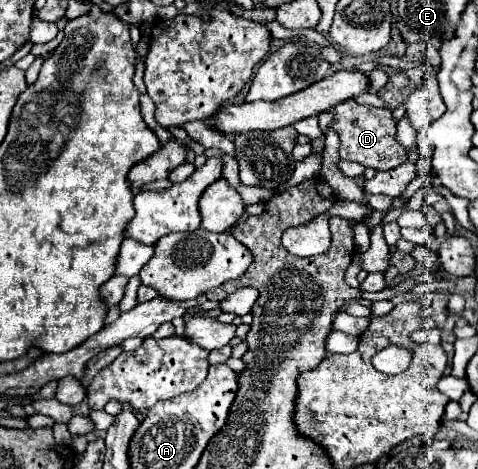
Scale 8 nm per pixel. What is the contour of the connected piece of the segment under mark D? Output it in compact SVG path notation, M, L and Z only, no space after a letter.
M344 101L334 107L332 129L340 137L340 157L356 161L362 167L372 167L376 171L388 171L406 161L408 151L396 141L396 121L390 109L376 109L370 105L360 105L356 101Z

